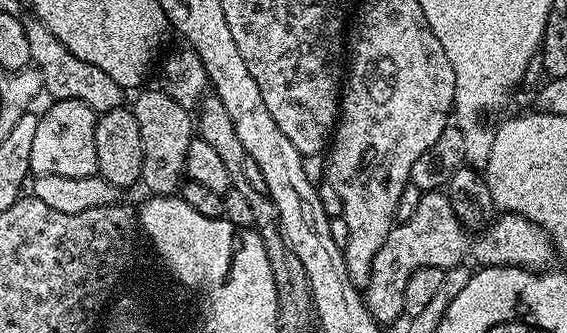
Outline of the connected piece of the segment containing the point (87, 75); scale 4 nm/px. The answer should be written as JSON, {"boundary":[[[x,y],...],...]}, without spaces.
{"boundary":[[[33,18],[30,21],[25,24],[25,33],[27,34],[27,43],[31,46],[31,64],[41,75],[44,91],[50,92],[53,100],[78,100],[91,106],[93,111],[98,114],[112,108],[122,107],[123,90],[119,86],[119,82],[115,82],[115,78],[111,78],[111,74],[103,74],[103,70],[99,70],[99,66],[91,66],[91,62],[83,62],[77,58],[71,50],[67,50],[67,46],[63,46],[63,42],[59,42],[59,38],[55,38],[55,34],[51,34],[51,30],[47,30],[47,26],[40,20]]]}

